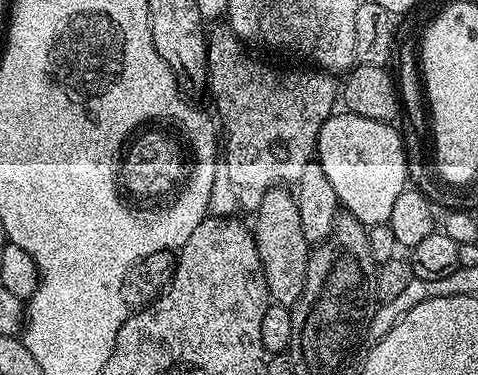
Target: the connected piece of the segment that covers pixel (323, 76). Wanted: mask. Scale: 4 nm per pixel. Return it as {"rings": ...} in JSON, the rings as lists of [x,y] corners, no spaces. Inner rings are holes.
{"rings":[[[222,27],[208,34],[209,50],[207,51],[207,67],[209,68],[209,75],[207,78],[207,93],[213,96],[213,105],[217,108],[216,116],[219,118],[220,128],[223,130],[223,169],[227,174],[229,182],[233,184],[234,189],[242,198],[245,197],[250,201],[250,206],[256,207],[260,203],[261,197],[268,189],[276,189],[278,187],[289,187],[296,183],[300,176],[303,175],[303,169],[308,167],[309,163],[314,160],[317,151],[317,136],[323,127],[323,123],[328,117],[333,116],[335,106],[339,101],[339,85],[337,85],[332,76],[328,72],[322,71],[316,67],[308,67],[309,69],[276,69],[273,65],[264,65],[261,61],[256,61],[250,50],[246,48],[242,41],[240,41],[233,30],[228,27]]]}

